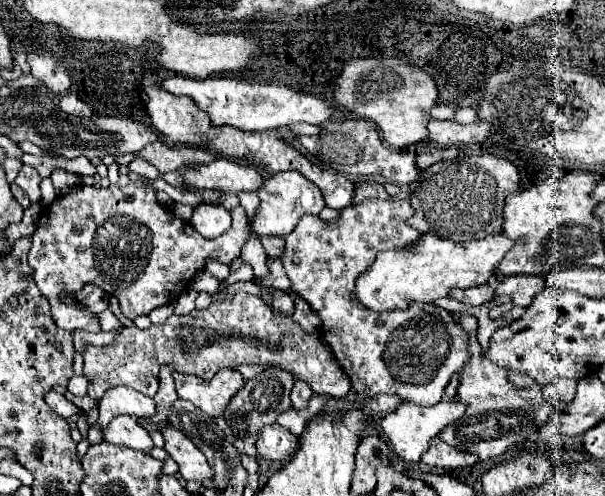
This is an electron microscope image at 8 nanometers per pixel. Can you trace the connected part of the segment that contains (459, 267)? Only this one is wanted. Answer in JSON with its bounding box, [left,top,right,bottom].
[355,233,513,311]

